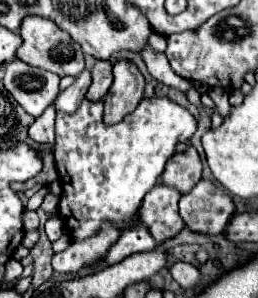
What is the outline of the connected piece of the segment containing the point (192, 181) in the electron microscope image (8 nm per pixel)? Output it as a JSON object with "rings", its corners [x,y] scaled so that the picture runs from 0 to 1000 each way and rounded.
{"rings":[[[733,490],[702,517],[663,523],[624,591],[624,611],[640,624],[686,631],[702,651],[725,651],[771,604],[779,604],[779,537],[748,490]]]}

